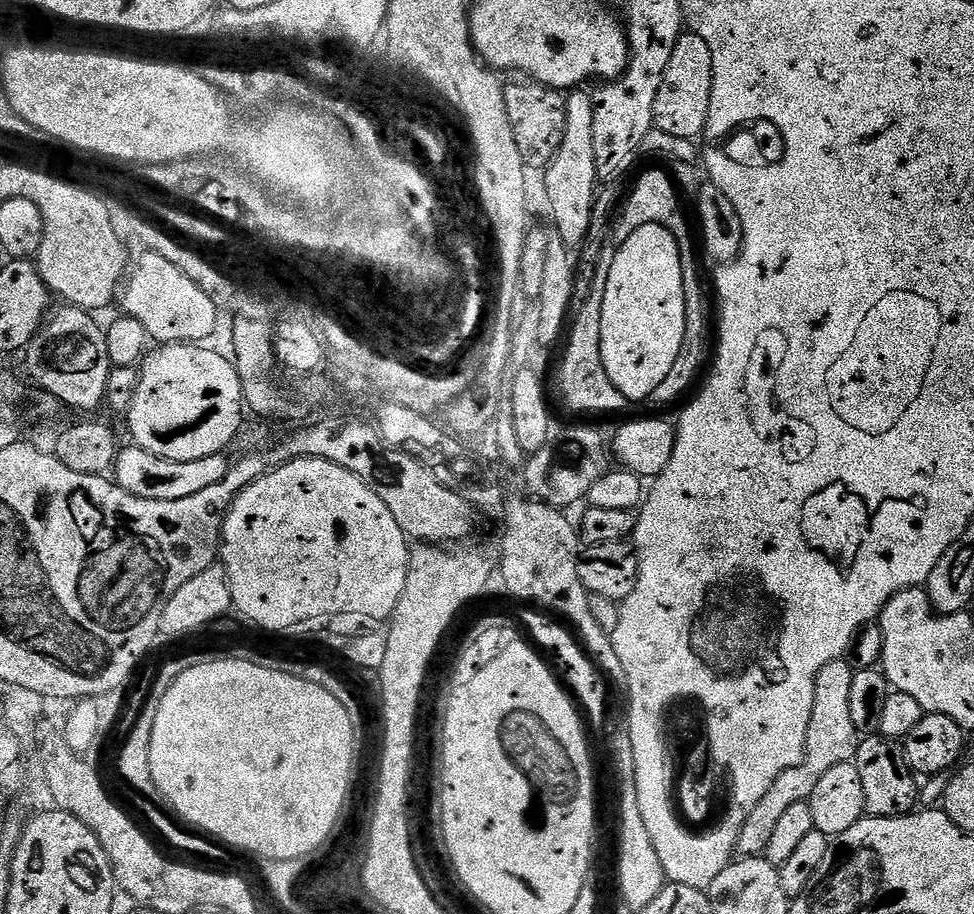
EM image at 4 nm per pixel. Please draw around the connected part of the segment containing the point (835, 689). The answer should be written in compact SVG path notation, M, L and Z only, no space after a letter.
M844 658L826 662L826 666L818 670L818 678L814 682L814 714L810 714L810 730L806 734L802 762L786 770L786 774L781 774L778 782L774 782L774 786L766 790L762 802L758 802L754 810L750 810L738 834L735 850L737 857L763 857L770 846L776 824L788 809L793 808L797 802L808 802L818 787L818 782L827 772L834 770L834 766L855 761L862 736L856 731L854 717L850 715L850 682L853 671L852 665Z

